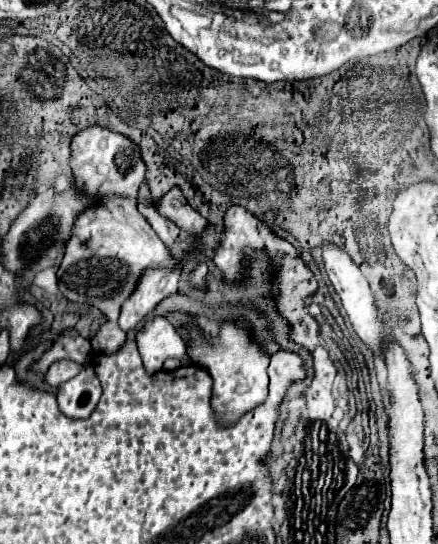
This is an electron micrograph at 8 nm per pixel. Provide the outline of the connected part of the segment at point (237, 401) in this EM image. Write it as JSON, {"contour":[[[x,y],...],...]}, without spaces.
{"contour":[[[225,323],[219,329],[219,341],[207,343],[199,335],[193,335],[193,343],[187,349],[193,361],[199,361],[199,365],[207,367],[211,371],[213,389],[211,397],[211,409],[215,413],[215,421],[221,427],[231,427],[235,421],[239,421],[241,415],[255,409],[259,403],[267,399],[269,393],[269,377],[267,377],[267,365],[269,355],[261,353],[251,341],[249,331],[241,329],[237,325]]]}

